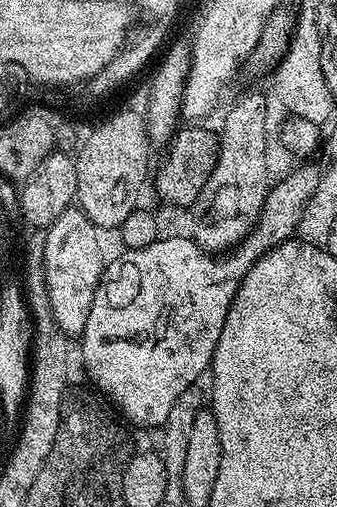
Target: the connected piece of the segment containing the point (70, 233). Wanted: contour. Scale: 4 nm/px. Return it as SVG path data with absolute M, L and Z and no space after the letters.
M71 208L45 230L45 279L51 296L51 308L63 332L80 336L85 332L93 297L105 271L106 259L101 259L98 227L80 208Z

